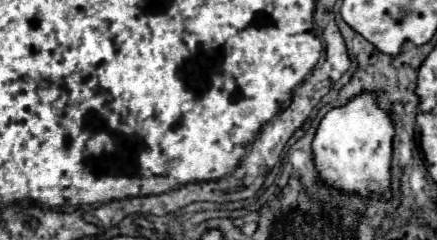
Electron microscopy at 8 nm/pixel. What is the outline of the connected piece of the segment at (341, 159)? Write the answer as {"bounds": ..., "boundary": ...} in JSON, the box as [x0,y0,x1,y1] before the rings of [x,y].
{"bounds":[313,92,395,198],"boundary":[[[361,92],[345,106],[329,110],[313,138],[313,160],[319,182],[343,194],[391,198],[391,158],[393,158],[395,126],[387,110],[377,102],[375,92]]]}

